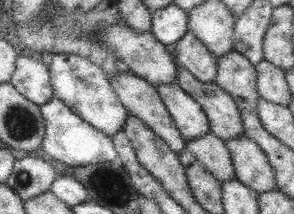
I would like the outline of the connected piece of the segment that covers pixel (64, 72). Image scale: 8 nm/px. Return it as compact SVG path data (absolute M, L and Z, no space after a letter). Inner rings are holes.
M55 54L49 66L55 96L63 100L74 112L98 130L113 138L125 128L129 112L111 83L110 76L101 65L77 54Z

